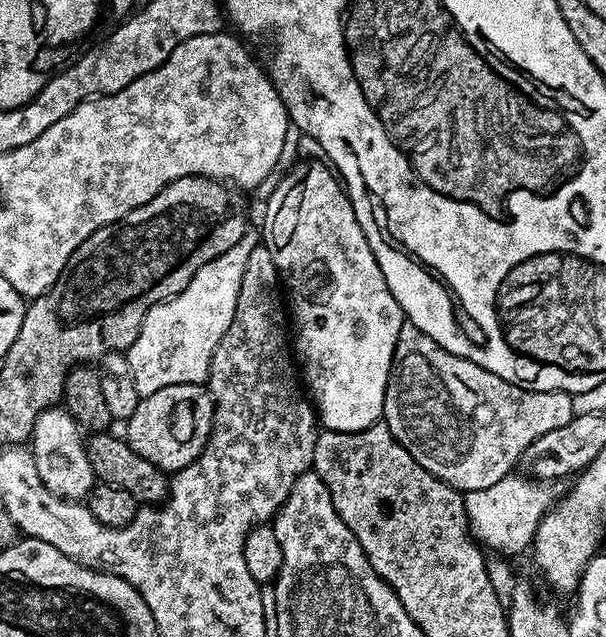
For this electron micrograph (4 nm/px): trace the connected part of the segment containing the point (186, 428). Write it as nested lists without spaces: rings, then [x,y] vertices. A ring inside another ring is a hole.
[[[170,384],[170,388],[158,388],[150,396],[140,399],[134,416],[126,419],[126,440],[138,456],[150,460],[159,470],[175,472],[186,468],[206,448],[212,434],[216,405],[211,392],[204,384]]]

